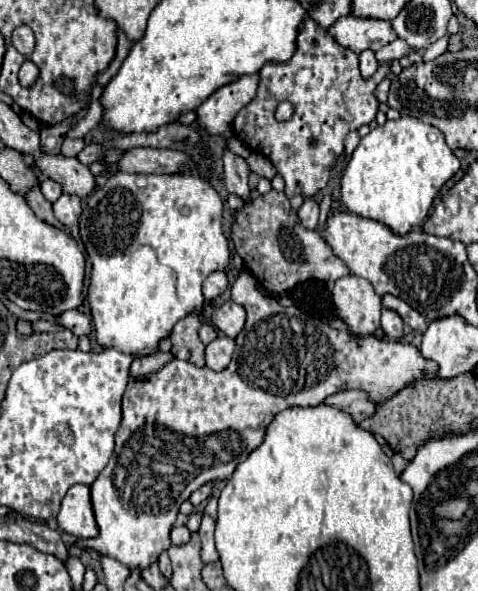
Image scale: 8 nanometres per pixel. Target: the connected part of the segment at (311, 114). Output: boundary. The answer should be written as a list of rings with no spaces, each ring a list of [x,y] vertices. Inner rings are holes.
[[[306,19],[298,35],[296,55],[288,63],[266,63],[260,69],[258,93],[236,115],[234,135],[252,151],[272,161],[278,175],[284,179],[288,199],[294,195],[302,195],[304,199],[314,197],[326,187],[330,165],[342,155],[348,131],[360,129],[376,117],[378,99],[374,97],[374,89],[386,75],[388,63],[382,63],[376,75],[364,81],[358,71],[358,55],[336,43],[314,19]],[[282,101],[290,101],[296,107],[288,123],[278,123],[274,117]],[[310,141],[316,141],[316,145],[310,145]]]

